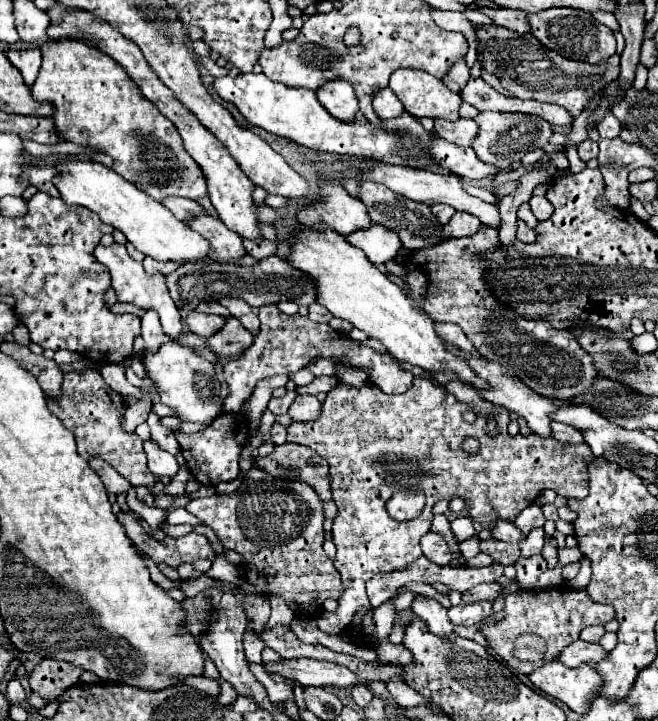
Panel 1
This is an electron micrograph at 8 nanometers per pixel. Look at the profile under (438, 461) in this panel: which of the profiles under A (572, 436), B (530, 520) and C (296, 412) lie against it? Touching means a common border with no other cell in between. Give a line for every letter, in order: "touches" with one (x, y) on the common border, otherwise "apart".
A: touches (566, 442)
B: touches (524, 509)
C: touches (311, 420)

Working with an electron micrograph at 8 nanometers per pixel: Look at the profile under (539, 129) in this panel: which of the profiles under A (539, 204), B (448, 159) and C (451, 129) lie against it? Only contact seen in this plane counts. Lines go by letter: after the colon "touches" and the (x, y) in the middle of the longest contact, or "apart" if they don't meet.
A: apart
B: touches (485, 161)
C: touches (475, 133)

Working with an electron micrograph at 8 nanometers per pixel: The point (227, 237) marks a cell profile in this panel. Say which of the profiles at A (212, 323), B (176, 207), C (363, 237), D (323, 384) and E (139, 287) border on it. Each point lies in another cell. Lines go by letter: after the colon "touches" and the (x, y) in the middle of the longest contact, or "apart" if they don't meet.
A: apart
B: touches (196, 215)
C: apart
D: apart
E: apart

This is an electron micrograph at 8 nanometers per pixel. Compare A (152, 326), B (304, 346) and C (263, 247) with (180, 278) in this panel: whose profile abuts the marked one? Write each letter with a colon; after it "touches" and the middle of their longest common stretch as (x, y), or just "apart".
A: apart
B: touches (267, 304)
C: touches (266, 256)

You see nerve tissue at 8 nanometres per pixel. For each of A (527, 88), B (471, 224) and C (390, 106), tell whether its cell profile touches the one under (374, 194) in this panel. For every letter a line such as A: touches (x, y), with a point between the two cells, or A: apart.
A: apart
B: touches (439, 233)
C: apart

